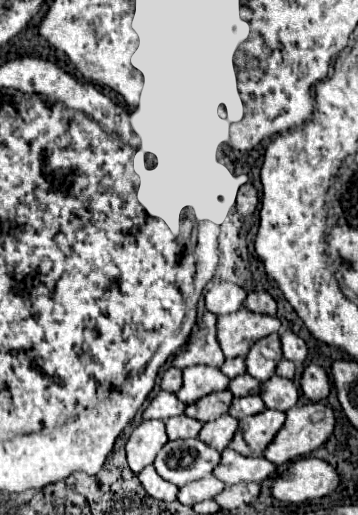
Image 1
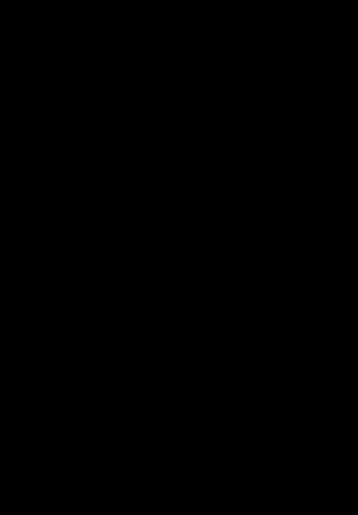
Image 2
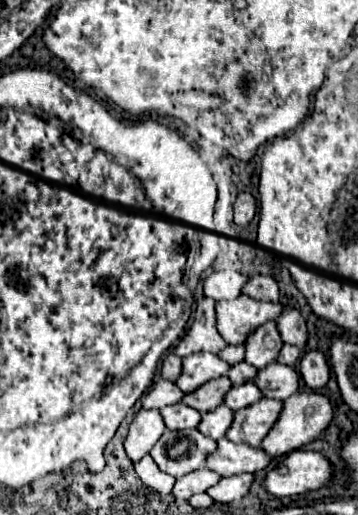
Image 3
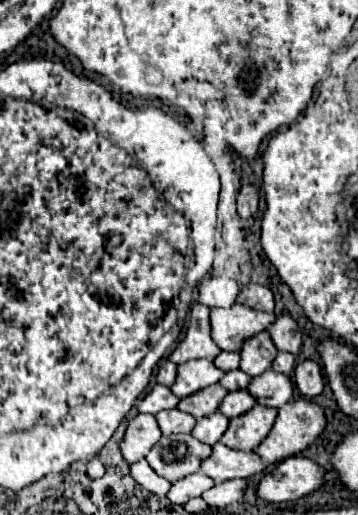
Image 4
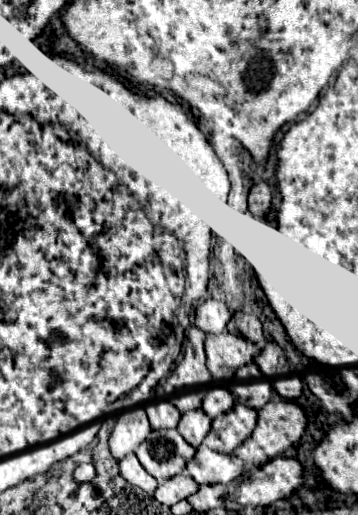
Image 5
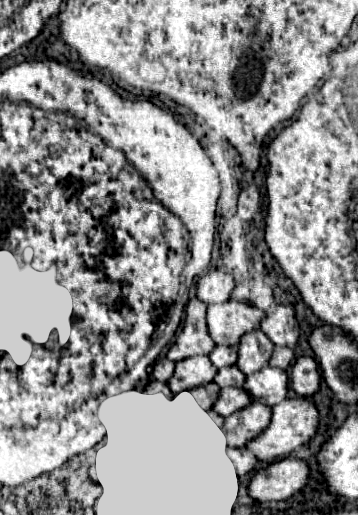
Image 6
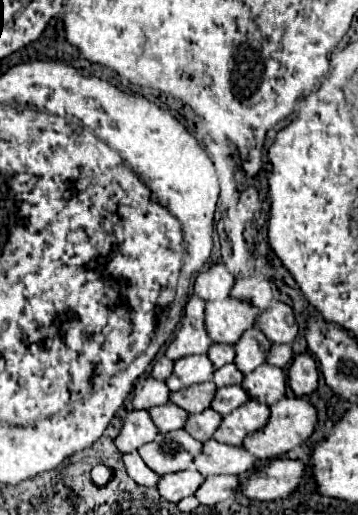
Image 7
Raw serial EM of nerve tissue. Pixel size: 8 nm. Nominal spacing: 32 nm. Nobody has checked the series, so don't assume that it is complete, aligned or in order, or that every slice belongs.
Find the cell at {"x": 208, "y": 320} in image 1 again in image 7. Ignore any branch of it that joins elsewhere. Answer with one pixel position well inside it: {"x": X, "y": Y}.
{"x": 192, "y": 340}

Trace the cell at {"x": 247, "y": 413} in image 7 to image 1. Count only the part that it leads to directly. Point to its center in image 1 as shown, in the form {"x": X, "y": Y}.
{"x": 255, "y": 432}

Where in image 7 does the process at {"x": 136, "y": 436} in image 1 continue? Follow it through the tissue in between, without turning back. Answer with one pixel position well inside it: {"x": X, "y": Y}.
{"x": 138, "y": 430}

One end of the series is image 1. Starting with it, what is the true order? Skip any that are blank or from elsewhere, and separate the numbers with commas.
1, 3, 4, 5, 6, 7

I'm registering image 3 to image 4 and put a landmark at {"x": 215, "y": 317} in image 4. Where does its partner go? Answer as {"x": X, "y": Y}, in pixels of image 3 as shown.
{"x": 218, "y": 307}

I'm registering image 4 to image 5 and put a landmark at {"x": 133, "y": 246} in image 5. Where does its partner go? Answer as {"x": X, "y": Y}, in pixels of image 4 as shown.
{"x": 140, "y": 226}

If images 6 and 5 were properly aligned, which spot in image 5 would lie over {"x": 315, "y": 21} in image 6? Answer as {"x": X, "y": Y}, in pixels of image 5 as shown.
{"x": 332, "y": 7}

